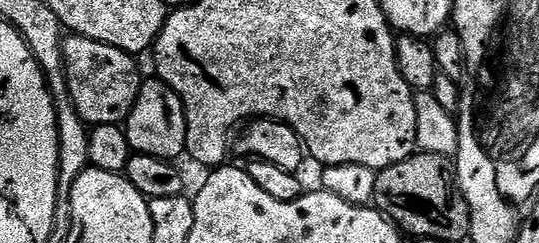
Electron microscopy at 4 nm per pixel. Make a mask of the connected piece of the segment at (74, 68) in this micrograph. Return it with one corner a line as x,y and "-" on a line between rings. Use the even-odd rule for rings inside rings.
68,34
63,40
66,93
73,101
83,122
91,127
122,124
137,101
141,82
136,56
126,51
93,41
84,35

